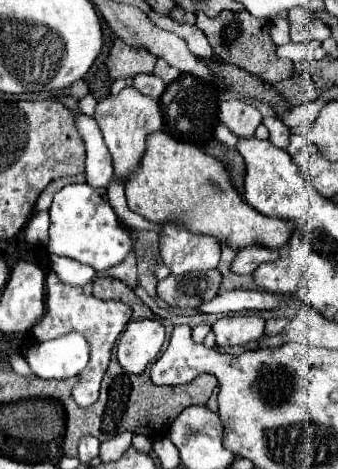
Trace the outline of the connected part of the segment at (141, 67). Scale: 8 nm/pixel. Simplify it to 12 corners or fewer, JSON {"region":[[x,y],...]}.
{"region":[[115,39],[107,57],[111,81],[151,73],[157,59]]}

